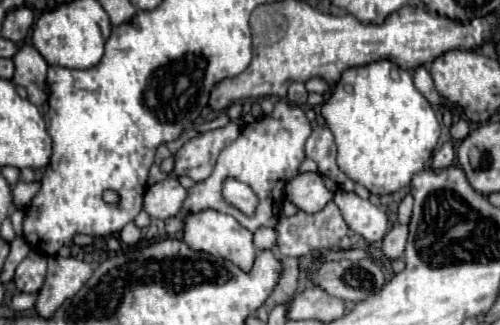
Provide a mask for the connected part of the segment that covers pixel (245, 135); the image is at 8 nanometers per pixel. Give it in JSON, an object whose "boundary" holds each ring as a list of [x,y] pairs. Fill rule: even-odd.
{"boundary":[[[276,102],[274,112],[268,118],[260,118],[260,122],[246,124],[240,130],[240,136],[220,152],[214,172],[204,182],[196,182],[188,190],[188,198],[182,206],[184,212],[200,212],[200,210],[212,208],[218,212],[232,214],[242,226],[246,226],[252,232],[262,226],[274,228],[280,218],[284,188],[298,174],[298,166],[304,160],[304,142],[310,136],[310,132],[312,132],[312,126],[302,108],[292,106],[290,102]],[[226,178],[240,180],[256,192],[258,206],[254,216],[248,218],[246,214],[242,214],[240,210],[236,210],[224,200],[222,184]]]}

